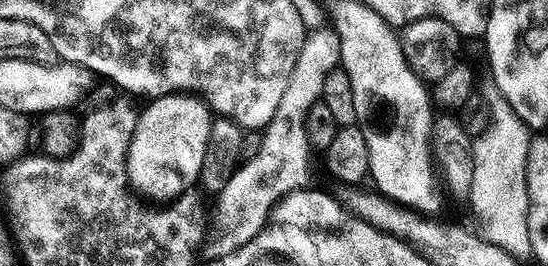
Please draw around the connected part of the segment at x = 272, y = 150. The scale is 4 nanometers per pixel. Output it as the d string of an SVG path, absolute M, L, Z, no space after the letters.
M325 26L321 32L309 31L305 35L298 62L294 62L294 70L290 70L290 82L286 82L286 90L278 102L278 110L274 110L274 118L270 118L268 125L262 129L260 149L251 153L233 171L232 177L224 183L215 197L216 224L222 231L236 232L244 224L245 237L256 235L267 223L273 205L281 196L297 188L309 187L310 149L304 130L306 110L320 100L322 82L339 62L340 39L331 27Z

